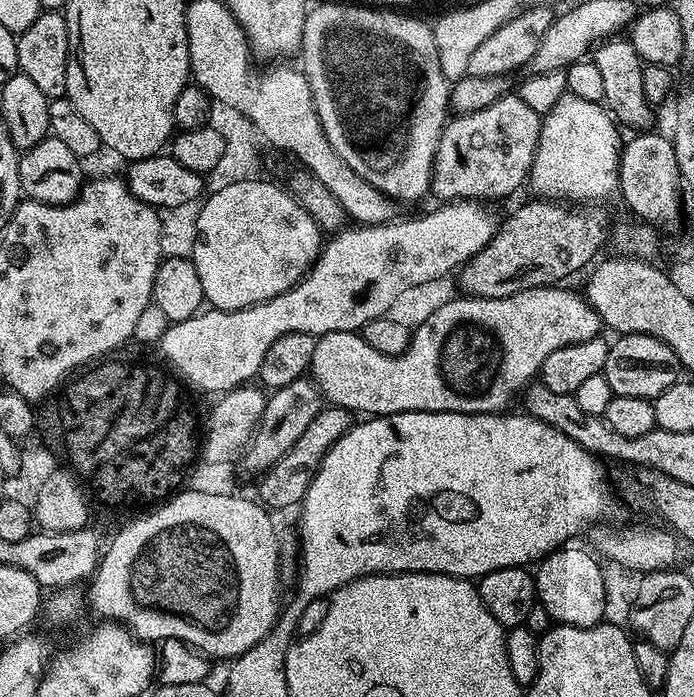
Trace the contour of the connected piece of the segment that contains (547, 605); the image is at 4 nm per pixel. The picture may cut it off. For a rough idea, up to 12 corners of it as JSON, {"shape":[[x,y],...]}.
{"shape":[[561,546],[539,561],[536,598],[556,624],[608,608],[601,561]]}

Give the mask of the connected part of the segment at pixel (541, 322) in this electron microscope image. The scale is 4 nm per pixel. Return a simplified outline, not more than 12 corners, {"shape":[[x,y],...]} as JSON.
{"shape":[[568,286],[461,295],[401,356],[314,346],[329,405],[507,413],[554,350],[601,335]]}

